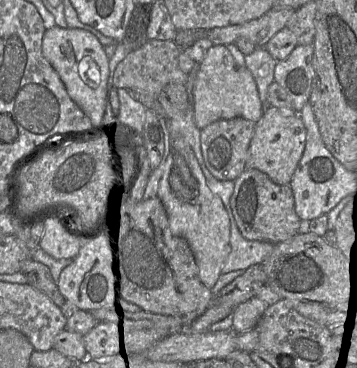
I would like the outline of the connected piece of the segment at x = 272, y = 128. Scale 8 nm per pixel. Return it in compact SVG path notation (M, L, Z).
M269 107L255 124L251 139L246 168L265 173L278 185L289 185L303 155L306 144L306 128L297 113L285 113Z

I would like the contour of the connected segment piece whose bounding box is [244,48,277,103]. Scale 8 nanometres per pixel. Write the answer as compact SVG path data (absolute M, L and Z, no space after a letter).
M257 48L245 56L246 67L251 72L259 94L261 103L268 103L267 92L274 82L274 70L277 63L266 48Z

